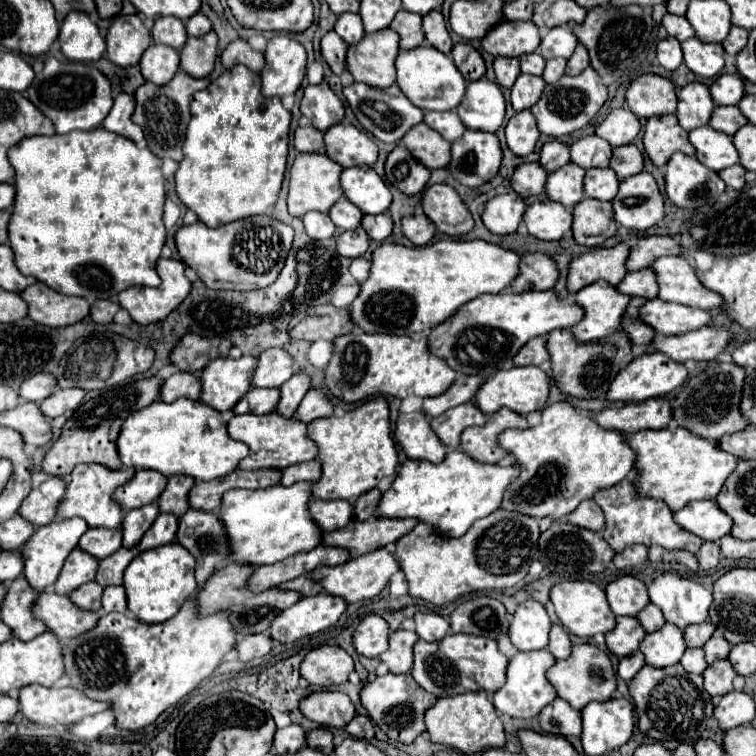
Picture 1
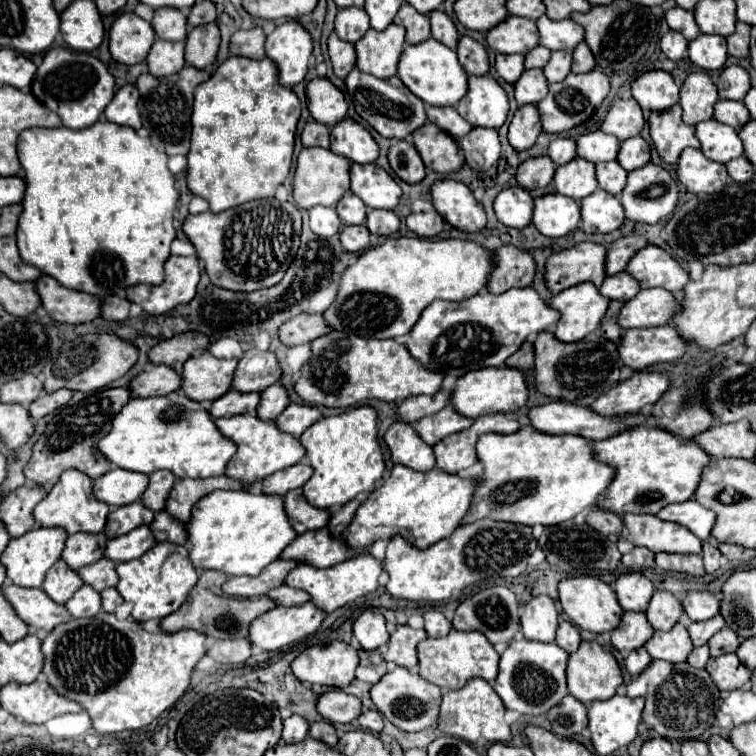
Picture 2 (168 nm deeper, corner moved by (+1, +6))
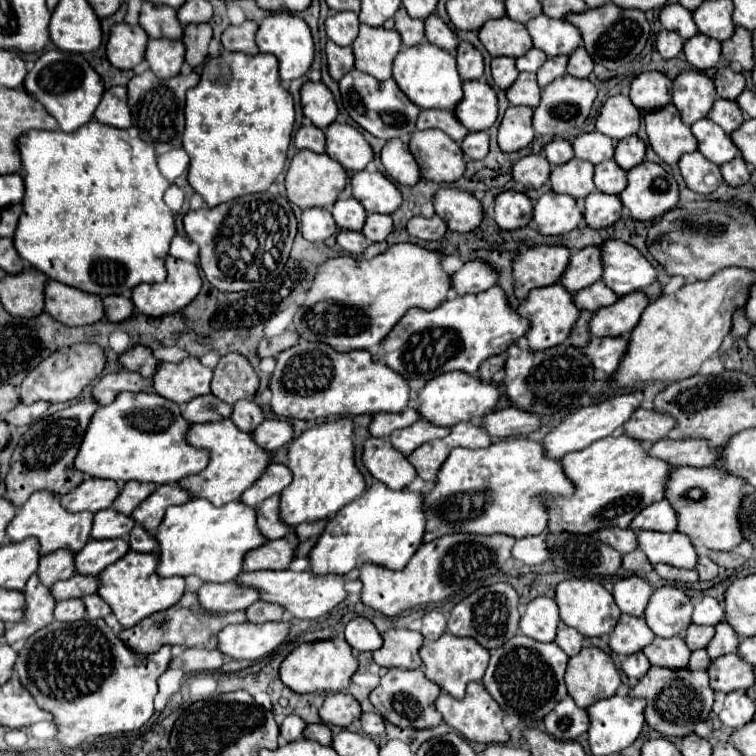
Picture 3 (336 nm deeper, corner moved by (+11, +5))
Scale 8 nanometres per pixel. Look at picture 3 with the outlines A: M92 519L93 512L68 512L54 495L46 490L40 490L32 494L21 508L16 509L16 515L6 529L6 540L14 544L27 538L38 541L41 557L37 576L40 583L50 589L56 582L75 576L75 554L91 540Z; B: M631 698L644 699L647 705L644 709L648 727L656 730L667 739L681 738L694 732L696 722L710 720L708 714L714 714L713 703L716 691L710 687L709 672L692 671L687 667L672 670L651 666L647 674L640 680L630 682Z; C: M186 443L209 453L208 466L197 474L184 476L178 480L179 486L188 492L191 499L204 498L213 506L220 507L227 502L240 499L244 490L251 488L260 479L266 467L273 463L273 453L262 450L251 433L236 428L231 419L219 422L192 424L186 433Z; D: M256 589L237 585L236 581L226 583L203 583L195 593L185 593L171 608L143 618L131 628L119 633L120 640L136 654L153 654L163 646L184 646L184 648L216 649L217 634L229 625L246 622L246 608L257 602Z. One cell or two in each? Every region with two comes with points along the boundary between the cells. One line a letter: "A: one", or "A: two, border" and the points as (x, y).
A: two, border (74, 555), (65, 548), (52, 551), (41, 557)
B: one
C: one
D: two, border (195, 593), (198, 604), (209, 612), (244, 611)

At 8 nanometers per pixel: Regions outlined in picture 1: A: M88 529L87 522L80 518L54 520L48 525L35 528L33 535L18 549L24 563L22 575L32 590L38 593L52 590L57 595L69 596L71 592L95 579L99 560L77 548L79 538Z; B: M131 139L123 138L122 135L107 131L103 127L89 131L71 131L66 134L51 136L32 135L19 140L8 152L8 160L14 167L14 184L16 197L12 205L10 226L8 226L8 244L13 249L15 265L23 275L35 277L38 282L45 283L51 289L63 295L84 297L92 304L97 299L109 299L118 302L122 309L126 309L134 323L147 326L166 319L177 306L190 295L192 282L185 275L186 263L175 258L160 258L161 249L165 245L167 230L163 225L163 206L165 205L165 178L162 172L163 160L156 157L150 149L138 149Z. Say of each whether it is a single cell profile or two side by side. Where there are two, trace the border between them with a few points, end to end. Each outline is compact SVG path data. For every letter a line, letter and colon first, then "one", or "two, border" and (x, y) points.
A: two, border (76, 548), (66, 557), (51, 586), (52, 589)
B: two, border (159, 257), (155, 266), (159, 284), (130, 286), (117, 296), (118, 301)

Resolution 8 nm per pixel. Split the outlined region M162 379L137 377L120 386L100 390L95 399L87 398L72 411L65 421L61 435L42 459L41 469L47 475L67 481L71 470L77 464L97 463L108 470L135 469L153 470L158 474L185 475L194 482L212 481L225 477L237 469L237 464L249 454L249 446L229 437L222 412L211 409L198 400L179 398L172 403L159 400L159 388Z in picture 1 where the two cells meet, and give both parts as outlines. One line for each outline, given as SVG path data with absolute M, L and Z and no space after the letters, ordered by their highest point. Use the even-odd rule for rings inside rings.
M157 376L150 378L137 377L126 381L120 386L100 390L95 399L87 398L72 411L71 417L65 421L61 435L42 459L41 469L47 475L67 481L71 470L77 464L97 463L108 470L120 470L123 466L116 454L116 436L121 425L130 413L139 411L159 400L159 388L162 379Z
M179 398L172 403L161 400L151 403L148 407L130 413L121 425L116 436L116 454L119 454L123 469L153 470L158 474L185 475L194 482L212 481L225 477L237 469L237 464L249 454L249 446L229 437L226 423L222 420L222 412L211 409L198 400Z

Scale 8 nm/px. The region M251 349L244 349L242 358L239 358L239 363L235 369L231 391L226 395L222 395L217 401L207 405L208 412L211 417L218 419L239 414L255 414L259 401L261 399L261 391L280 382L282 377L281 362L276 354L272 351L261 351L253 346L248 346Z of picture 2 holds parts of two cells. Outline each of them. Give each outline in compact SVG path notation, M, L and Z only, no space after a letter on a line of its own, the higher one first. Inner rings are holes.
M253 346L244 349L242 358L235 369L231 389L238 392L261 392L280 382L281 362L272 351L261 351Z
M231 389L226 395L207 405L207 409L215 419L231 415L255 414L260 399L261 392L242 393Z

